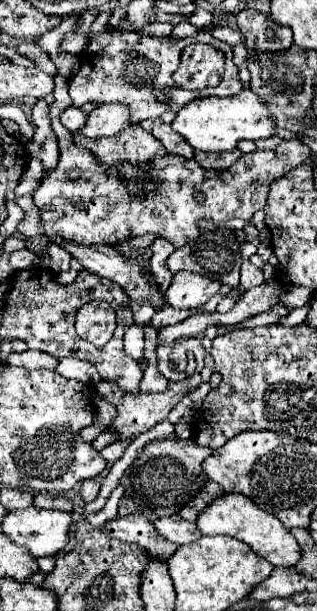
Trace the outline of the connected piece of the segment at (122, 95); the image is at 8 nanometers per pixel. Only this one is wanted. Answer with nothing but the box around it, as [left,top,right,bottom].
[69,30,243,124]

